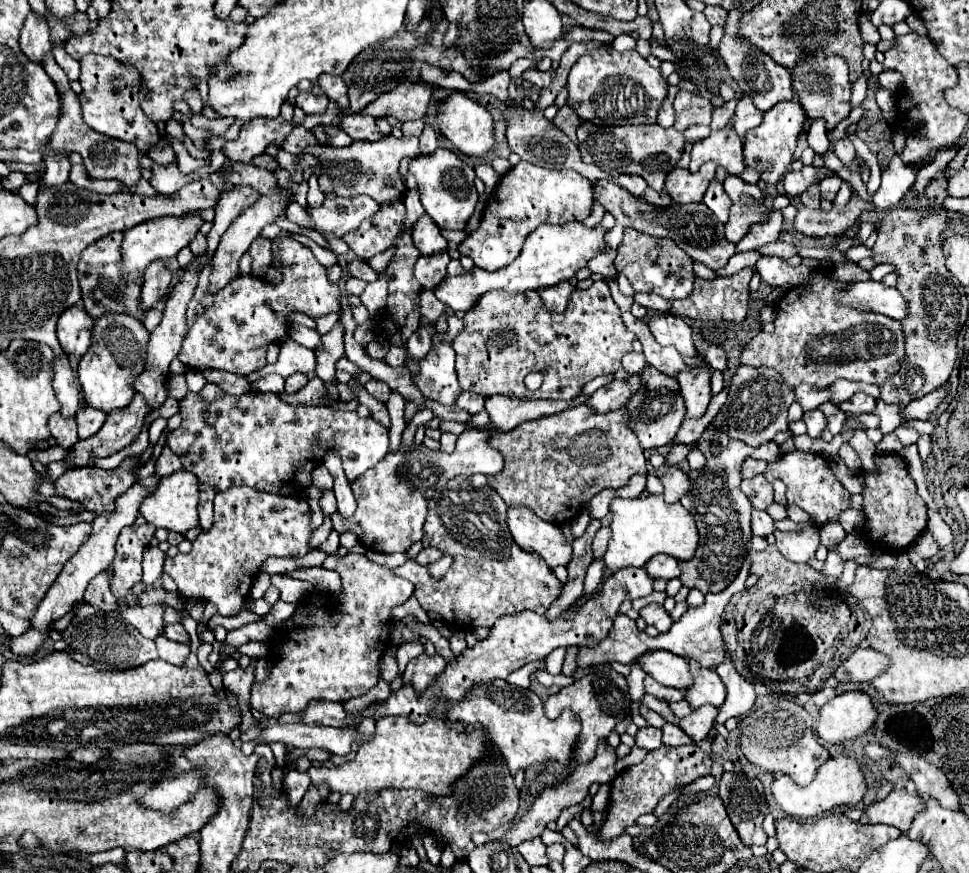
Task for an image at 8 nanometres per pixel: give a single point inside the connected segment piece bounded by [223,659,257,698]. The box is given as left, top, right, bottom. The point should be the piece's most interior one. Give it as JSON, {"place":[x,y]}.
{"place":[239,681]}

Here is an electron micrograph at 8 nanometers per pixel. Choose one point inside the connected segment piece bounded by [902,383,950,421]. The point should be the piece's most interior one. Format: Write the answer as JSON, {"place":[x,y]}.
{"place":[922,408]}

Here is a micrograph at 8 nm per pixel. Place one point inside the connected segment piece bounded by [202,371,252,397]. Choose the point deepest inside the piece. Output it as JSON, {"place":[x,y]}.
{"place":[229,383]}

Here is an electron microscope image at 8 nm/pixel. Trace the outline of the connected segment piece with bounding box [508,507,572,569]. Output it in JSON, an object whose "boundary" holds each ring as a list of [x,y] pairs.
{"boundary":[[[526,507],[508,509],[508,527],[520,549],[542,557],[548,567],[568,567],[572,559],[572,545],[564,539],[554,523],[546,523]]]}

